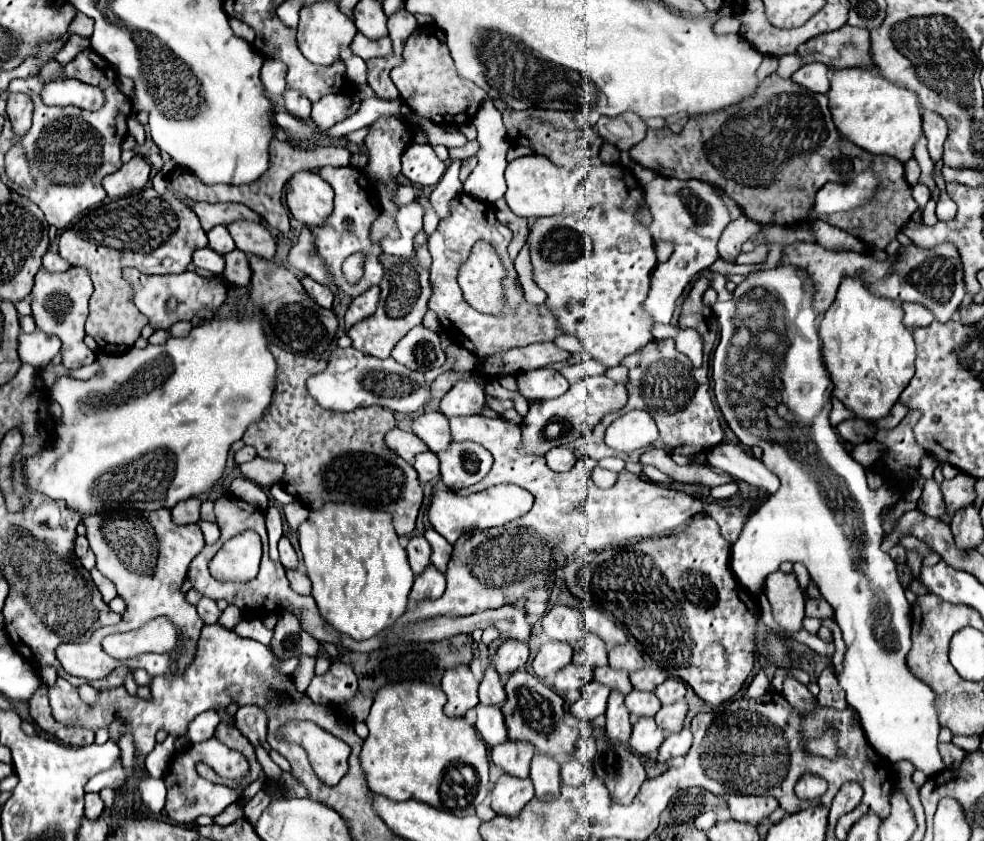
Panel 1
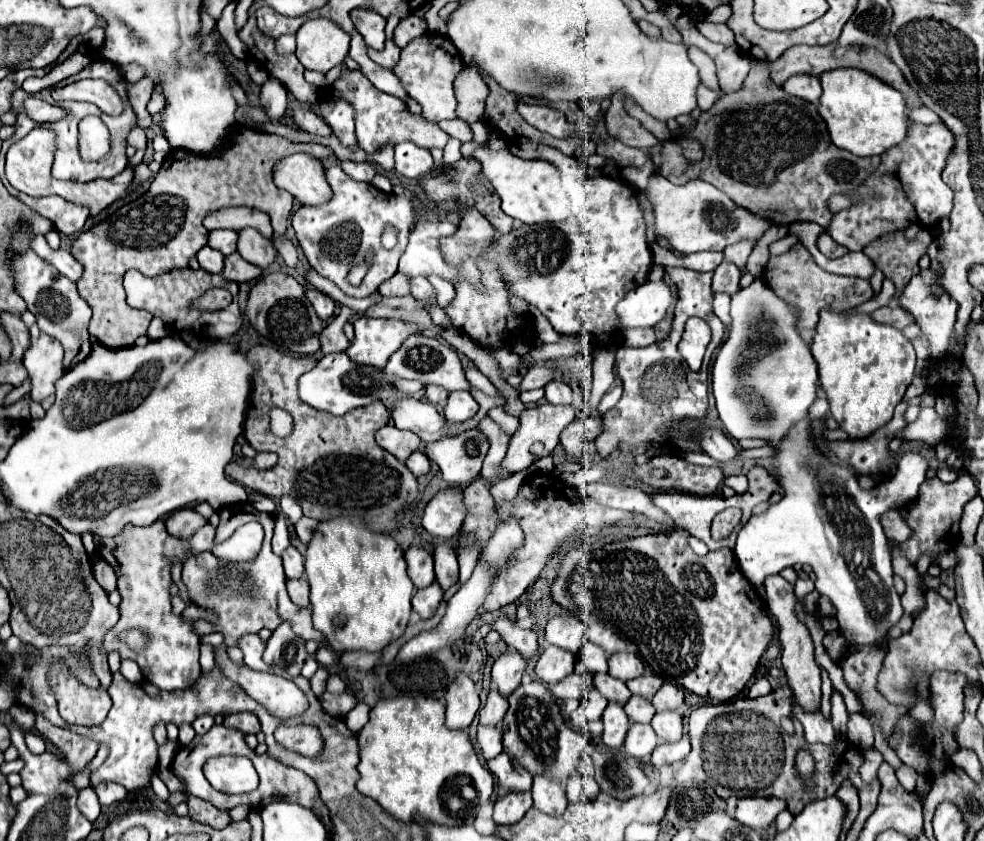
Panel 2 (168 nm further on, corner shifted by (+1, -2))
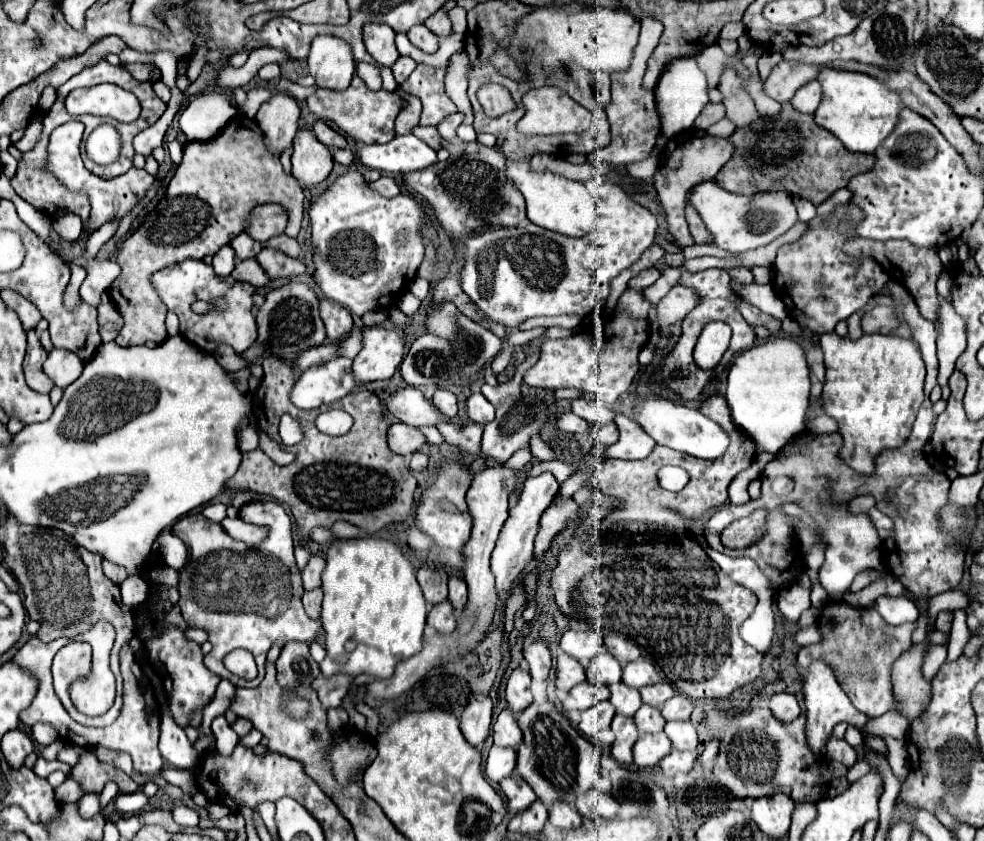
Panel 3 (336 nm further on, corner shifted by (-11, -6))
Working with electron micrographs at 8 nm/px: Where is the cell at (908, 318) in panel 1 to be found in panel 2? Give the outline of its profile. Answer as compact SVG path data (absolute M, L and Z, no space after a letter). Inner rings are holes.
M888 305L888 307L880 307L872 313L872 319L878 323L886 323L892 325L896 329L904 329L908 325L914 325L916 319L912 319L912 315L908 315L908 311L904 311L898 305Z

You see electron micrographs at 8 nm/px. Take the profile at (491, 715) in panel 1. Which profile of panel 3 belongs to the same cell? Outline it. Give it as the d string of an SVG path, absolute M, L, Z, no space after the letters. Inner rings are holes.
M492 747L488 761L486 761L486 775L490 781L500 783L508 775L512 775L516 769L516 751L514 749L504 749L504 747Z

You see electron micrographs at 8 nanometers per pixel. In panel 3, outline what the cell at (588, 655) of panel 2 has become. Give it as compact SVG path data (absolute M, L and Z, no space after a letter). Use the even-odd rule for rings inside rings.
M602 649L590 663L588 667L588 681L592 685L612 685L612 683L620 683L622 675L622 667L620 663L606 651Z

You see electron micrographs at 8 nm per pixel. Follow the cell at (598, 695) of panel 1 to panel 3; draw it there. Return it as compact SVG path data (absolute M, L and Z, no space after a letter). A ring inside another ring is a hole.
M600 701L600 703L596 703L594 707L590 707L588 711L582 713L582 721L580 721L578 727L588 737L596 737L596 733L610 727L614 715L616 715L616 711L614 711L612 703L610 701Z

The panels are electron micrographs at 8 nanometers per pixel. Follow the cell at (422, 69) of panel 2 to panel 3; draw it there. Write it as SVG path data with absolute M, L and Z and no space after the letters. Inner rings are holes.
M418 65L402 85L406 93L418 95L422 101L420 125L438 125L446 115L458 111L444 91L444 75L446 69Z

